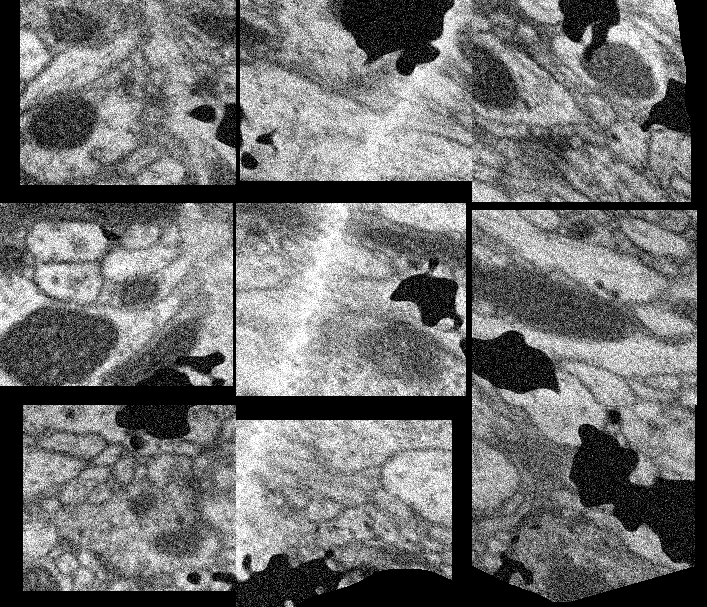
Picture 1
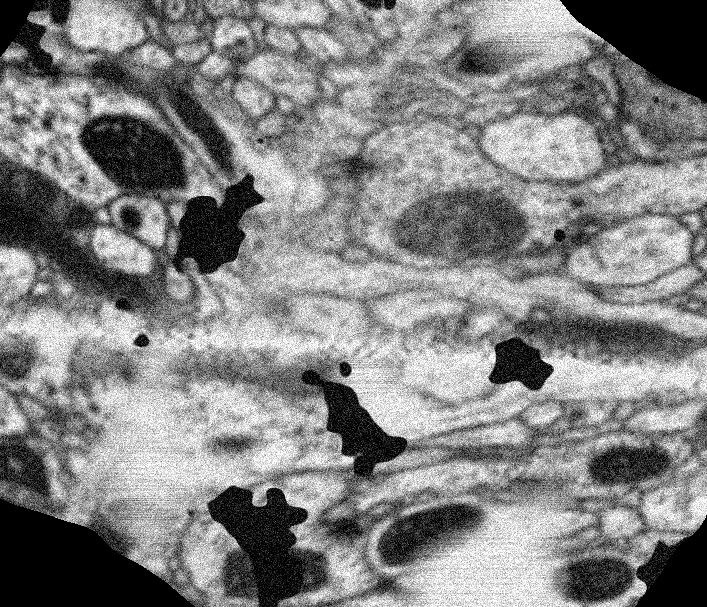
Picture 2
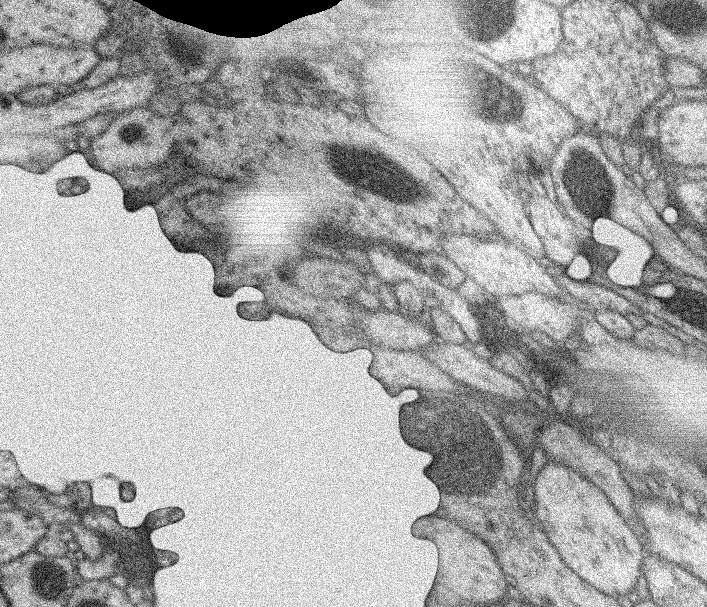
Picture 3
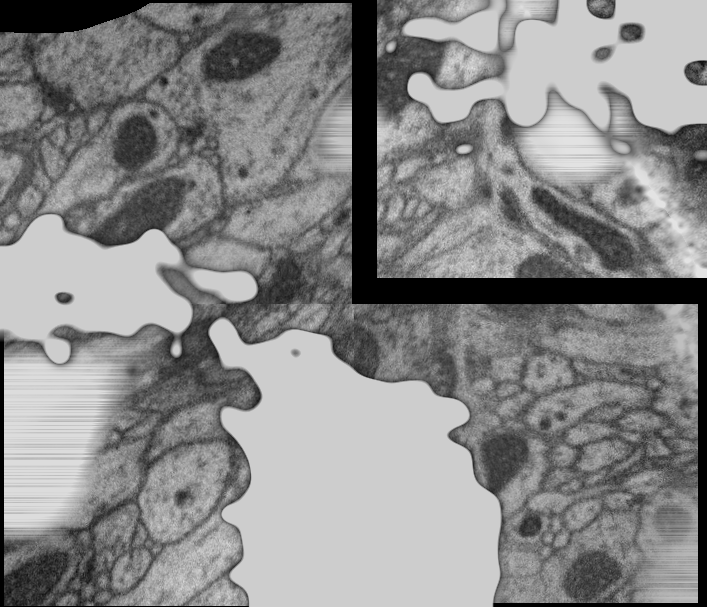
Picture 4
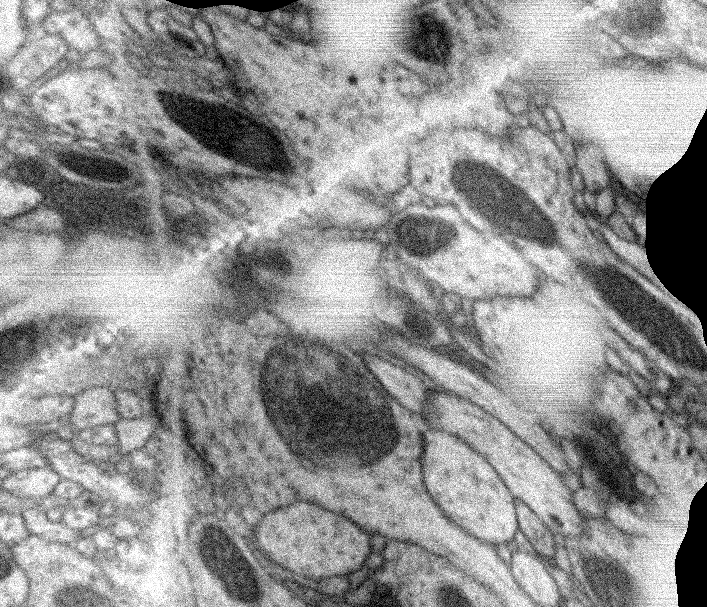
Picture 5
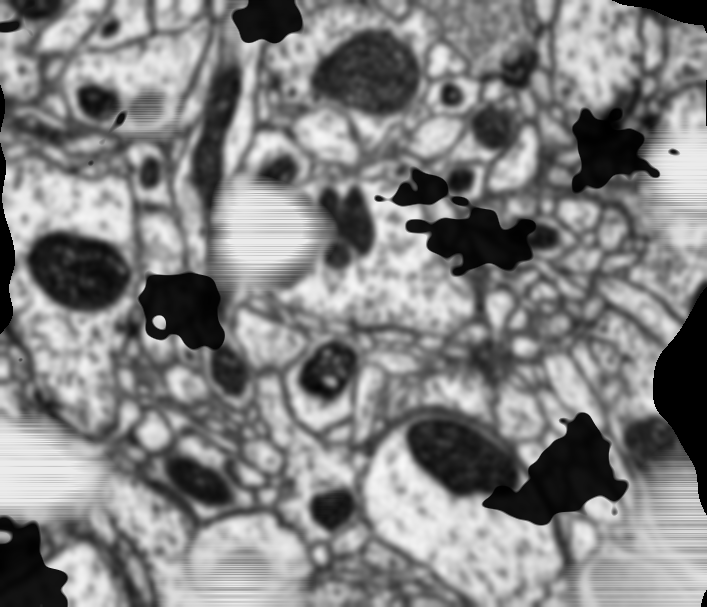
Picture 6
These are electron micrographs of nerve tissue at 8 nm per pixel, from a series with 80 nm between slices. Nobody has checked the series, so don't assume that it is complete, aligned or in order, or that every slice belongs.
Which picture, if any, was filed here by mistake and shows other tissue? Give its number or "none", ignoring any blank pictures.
6

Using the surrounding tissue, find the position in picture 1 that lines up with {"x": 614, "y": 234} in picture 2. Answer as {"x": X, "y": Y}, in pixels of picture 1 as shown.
{"x": 530, "y": 412}

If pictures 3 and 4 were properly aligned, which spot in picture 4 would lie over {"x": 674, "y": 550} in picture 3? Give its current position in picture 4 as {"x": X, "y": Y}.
{"x": 105, "y": 493}

